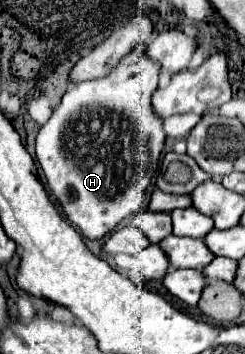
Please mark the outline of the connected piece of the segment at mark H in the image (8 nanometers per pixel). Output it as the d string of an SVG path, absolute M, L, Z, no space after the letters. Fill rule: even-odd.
M137 45L135 51L125 55L107 77L83 81L71 87L51 119L37 133L37 161L43 167L47 185L67 221L89 239L101 239L121 219L139 209L165 145L161 119L153 115L151 107L151 95L157 89L159 63L149 63L149 59L145 59L145 47L147 45Z

